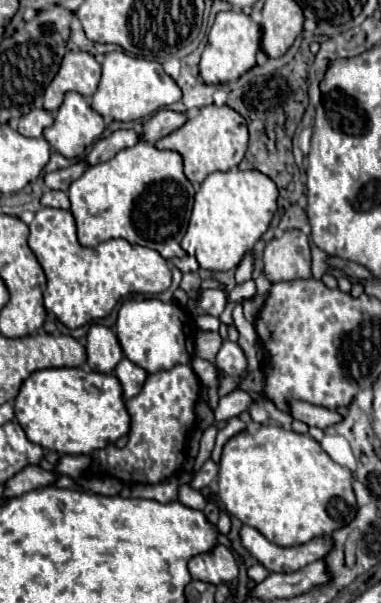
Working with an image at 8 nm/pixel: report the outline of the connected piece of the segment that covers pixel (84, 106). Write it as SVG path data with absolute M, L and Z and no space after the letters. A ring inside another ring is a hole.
M66 93L54 115L54 123L44 129L44 139L66 159L84 155L104 131L104 119L82 95Z

